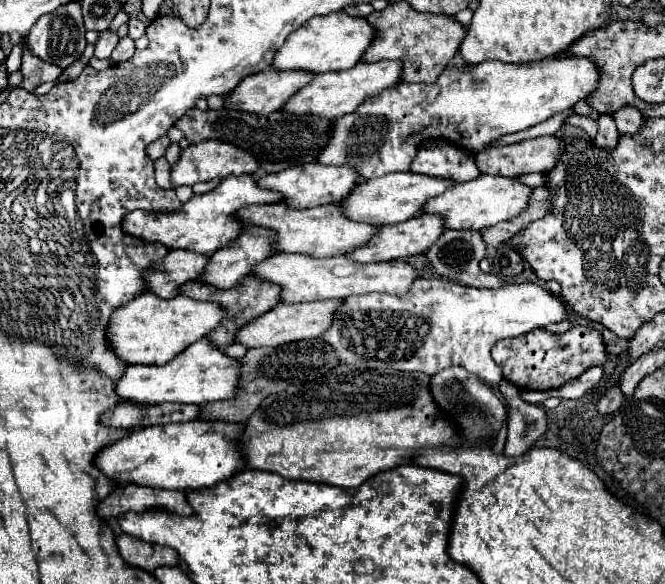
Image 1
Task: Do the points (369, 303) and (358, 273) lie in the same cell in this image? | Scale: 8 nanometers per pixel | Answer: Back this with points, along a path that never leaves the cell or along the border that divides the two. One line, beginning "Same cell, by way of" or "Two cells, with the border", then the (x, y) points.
Two cells, with the border (344, 299), (354, 295), (370, 293), (401, 297), (409, 292), (411, 286), (421, 276)

